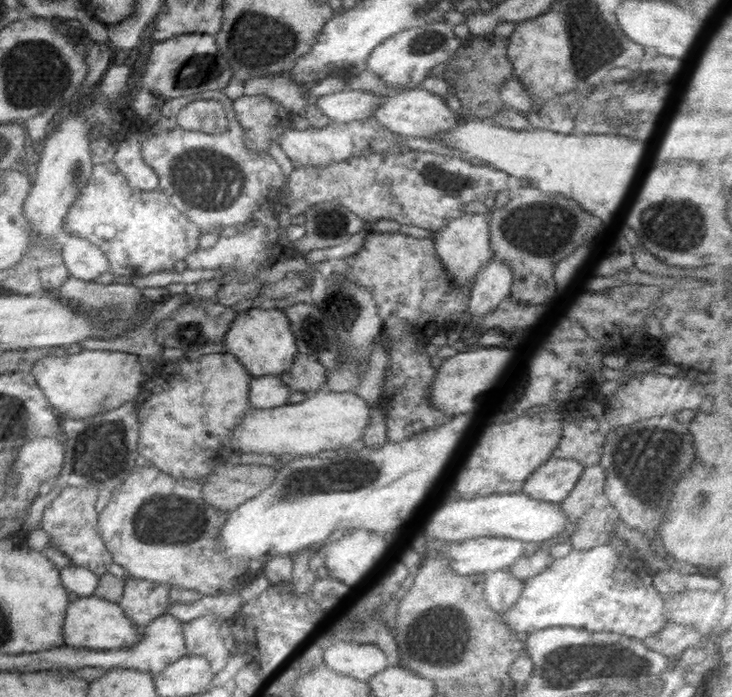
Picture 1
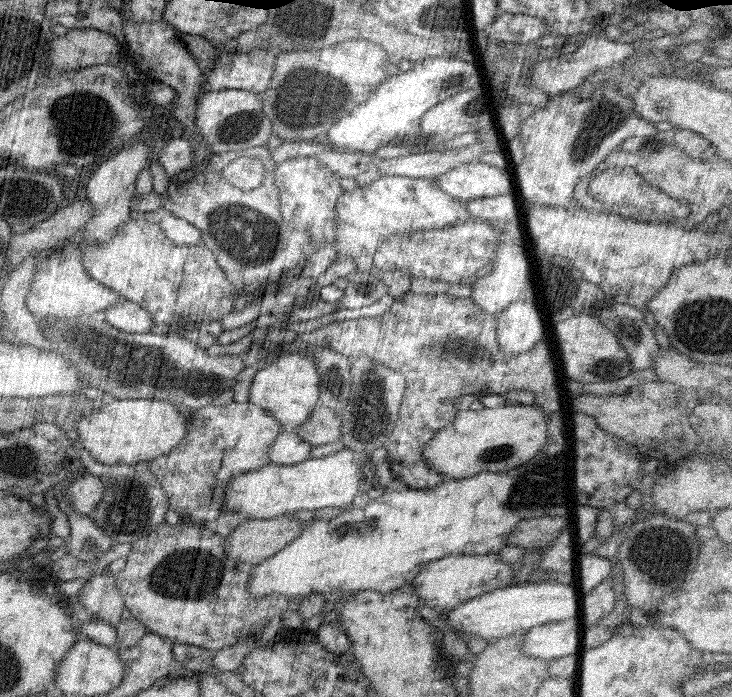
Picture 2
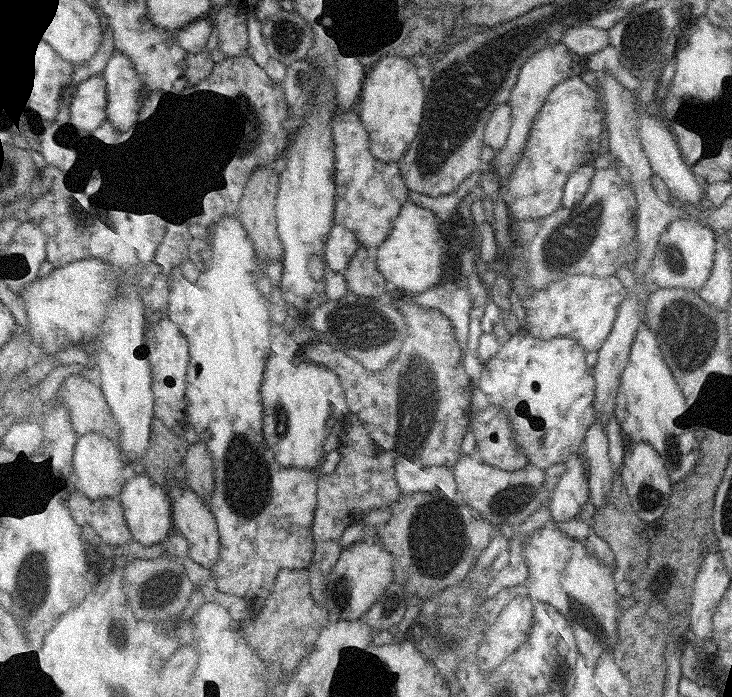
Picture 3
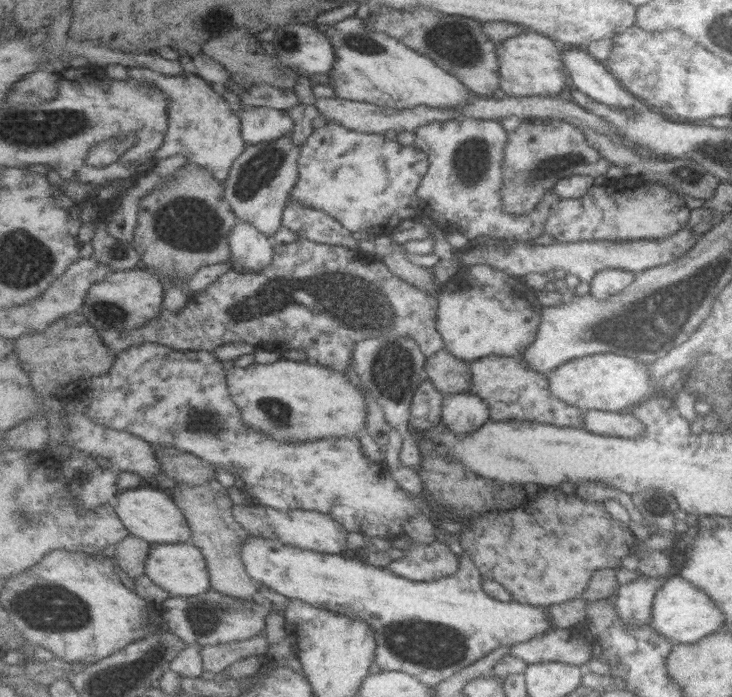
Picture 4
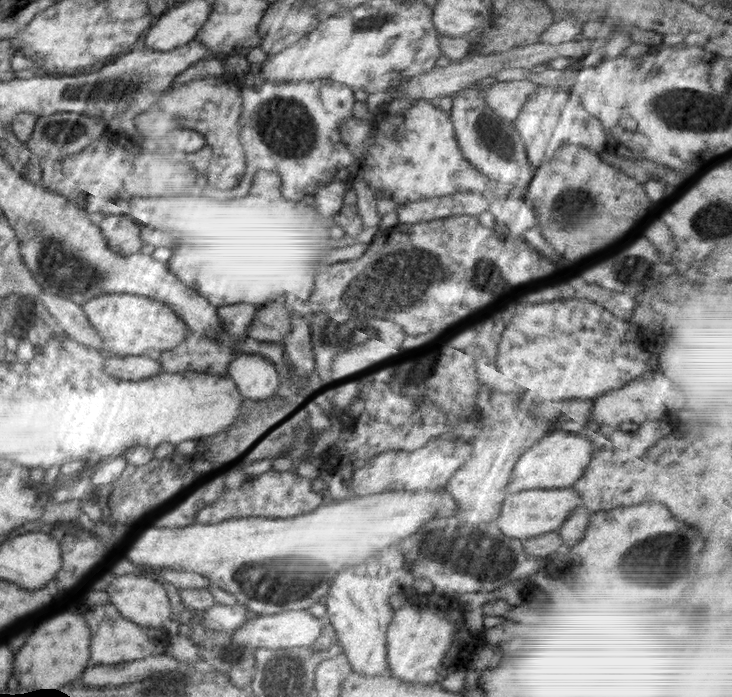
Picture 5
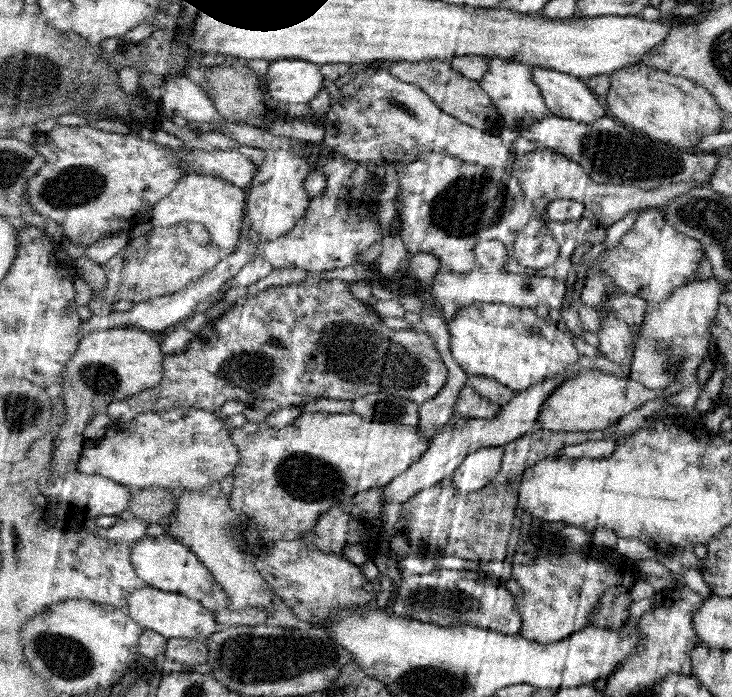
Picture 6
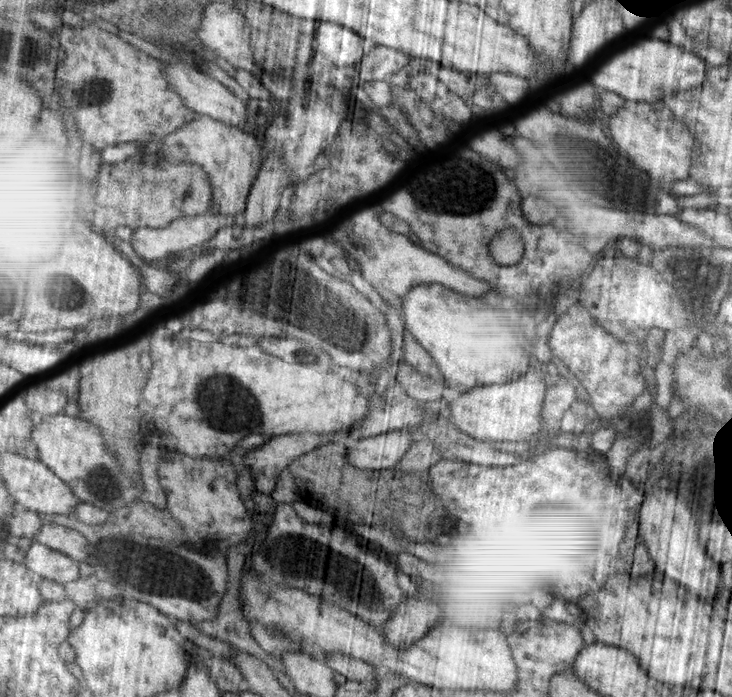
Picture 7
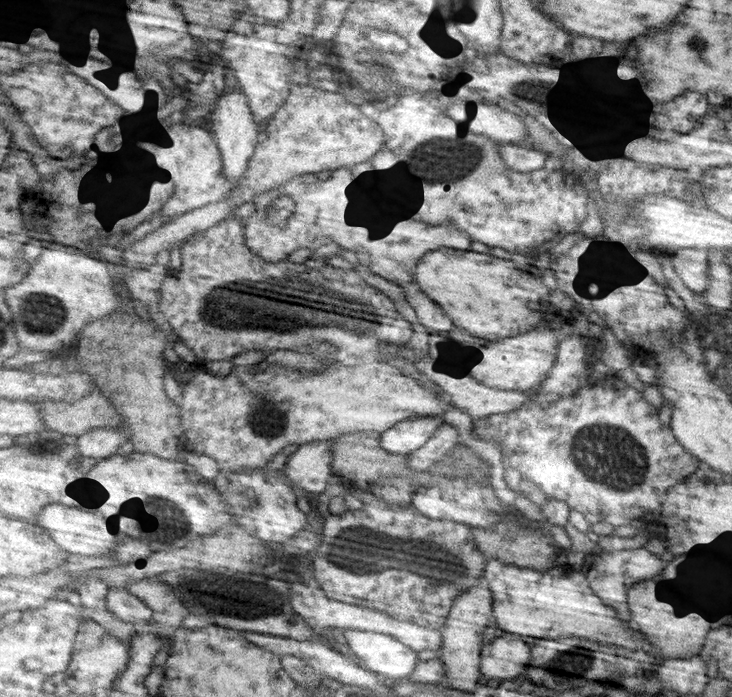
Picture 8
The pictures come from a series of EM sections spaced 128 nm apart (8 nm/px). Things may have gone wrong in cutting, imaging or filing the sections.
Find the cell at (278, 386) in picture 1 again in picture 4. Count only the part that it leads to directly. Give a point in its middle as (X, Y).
(464, 413)

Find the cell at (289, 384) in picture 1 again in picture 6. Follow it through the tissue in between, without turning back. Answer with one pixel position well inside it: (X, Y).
(471, 405)

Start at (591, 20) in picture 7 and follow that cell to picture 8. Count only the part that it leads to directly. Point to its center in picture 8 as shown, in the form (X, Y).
(530, 36)

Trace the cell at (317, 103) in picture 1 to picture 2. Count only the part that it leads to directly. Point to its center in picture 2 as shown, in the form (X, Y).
(429, 165)

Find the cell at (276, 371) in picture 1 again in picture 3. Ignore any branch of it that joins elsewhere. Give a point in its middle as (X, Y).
(412, 257)

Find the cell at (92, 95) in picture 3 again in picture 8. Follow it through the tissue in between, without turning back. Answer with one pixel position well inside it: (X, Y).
(508, 658)

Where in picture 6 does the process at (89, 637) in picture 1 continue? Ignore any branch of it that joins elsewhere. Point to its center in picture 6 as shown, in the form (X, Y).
(727, 623)

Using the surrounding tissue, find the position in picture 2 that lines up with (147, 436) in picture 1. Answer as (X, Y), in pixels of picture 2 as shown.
(170, 488)

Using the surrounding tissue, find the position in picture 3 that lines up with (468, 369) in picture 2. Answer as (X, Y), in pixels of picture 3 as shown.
(389, 430)

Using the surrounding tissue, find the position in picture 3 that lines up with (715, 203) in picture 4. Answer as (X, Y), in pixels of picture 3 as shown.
(592, 48)

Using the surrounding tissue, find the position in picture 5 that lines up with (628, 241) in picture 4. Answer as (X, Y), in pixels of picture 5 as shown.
(123, 195)

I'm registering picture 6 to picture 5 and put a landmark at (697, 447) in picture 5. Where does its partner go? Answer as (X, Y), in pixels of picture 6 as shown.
(50, 540)

